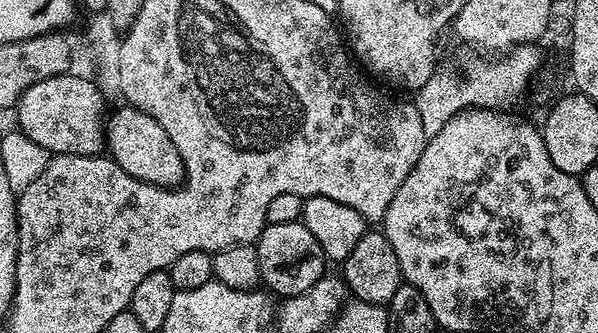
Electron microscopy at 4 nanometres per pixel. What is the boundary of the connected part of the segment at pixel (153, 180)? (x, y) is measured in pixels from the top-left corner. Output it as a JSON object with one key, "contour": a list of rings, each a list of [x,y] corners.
{"contour":[[[121,104],[117,111],[108,115],[105,124],[105,145],[108,157],[135,180],[143,180],[152,186],[176,188],[185,181],[185,165],[173,143],[172,133],[166,123],[155,120],[137,104]]]}

